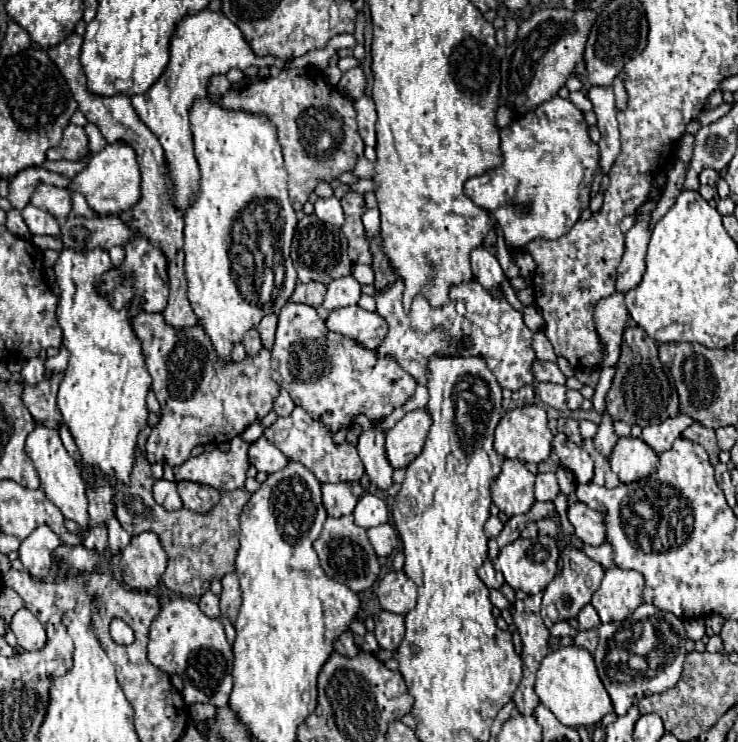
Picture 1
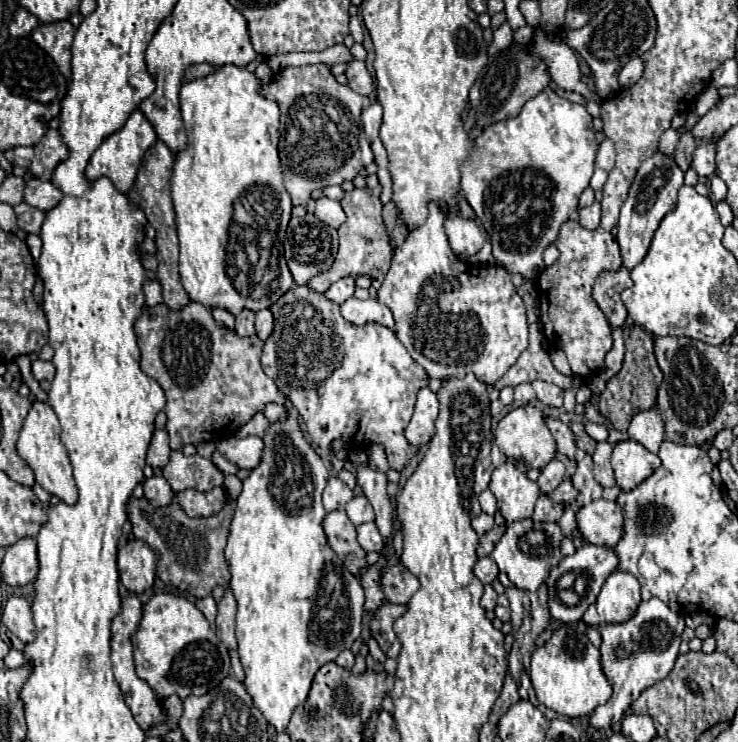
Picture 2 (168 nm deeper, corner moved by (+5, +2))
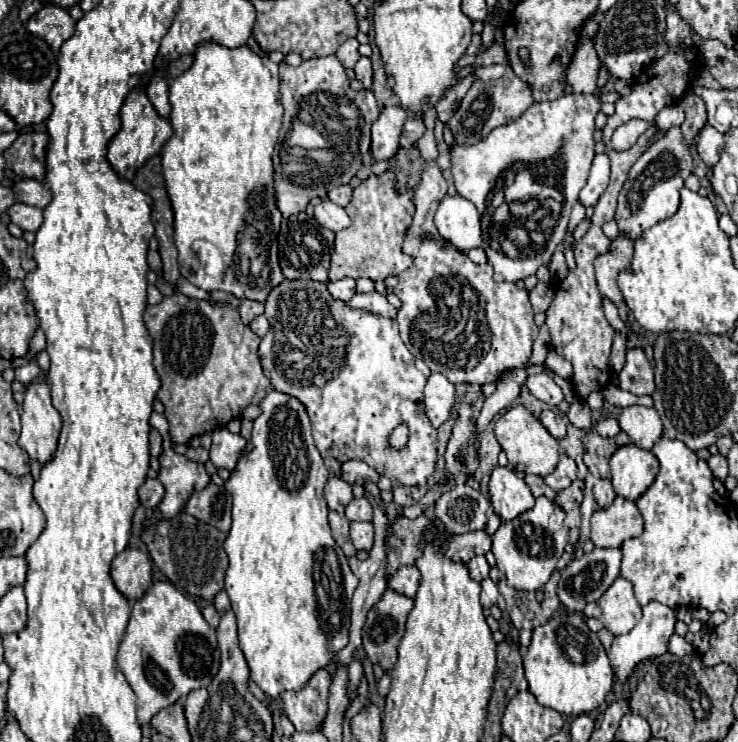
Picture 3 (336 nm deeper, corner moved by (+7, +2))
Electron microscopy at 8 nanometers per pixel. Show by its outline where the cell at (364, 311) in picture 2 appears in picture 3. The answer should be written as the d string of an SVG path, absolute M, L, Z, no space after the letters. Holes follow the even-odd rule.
M371 291L371 293L365 293L365 295L357 293L357 295L349 301L349 305L351 305L353 309L365 309L365 311L371 311L371 313L379 313L379 315L383 315L383 317L391 317L391 319L397 317L397 309L395 309L395 307L387 301L387 297L381 295L379 291Z

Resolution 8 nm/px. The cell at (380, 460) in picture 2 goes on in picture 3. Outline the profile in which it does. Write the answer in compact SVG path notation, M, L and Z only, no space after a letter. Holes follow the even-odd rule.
M345 461L341 465L341 479L349 485L365 485L367 481L379 481L379 473L375 473L375 469L371 469L367 463L363 461Z

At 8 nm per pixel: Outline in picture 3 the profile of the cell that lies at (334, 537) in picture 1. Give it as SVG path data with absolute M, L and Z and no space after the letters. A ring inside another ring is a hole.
M329 511L329 525L331 525L331 531L333 531L333 539L337 541L337 545L345 551L347 557L355 555L355 547L349 539L349 521L343 513L337 513L337 511Z

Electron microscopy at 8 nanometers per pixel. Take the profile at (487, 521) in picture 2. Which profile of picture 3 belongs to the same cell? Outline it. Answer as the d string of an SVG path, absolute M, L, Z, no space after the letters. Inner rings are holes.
M457 483L435 503L435 519L451 533L469 533L485 529L489 499L467 483Z

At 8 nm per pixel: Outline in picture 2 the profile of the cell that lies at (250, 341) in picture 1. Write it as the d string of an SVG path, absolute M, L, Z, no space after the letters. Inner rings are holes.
M241 311L237 317L235 317L235 333L239 337L253 337L255 335L255 327L253 327L253 319L255 319L255 313L253 311Z

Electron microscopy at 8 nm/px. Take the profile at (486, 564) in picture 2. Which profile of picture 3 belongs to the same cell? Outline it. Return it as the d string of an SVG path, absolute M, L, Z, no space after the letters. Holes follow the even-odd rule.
M485 555L473 557L473 559L467 563L467 569L469 569L469 577L475 579L477 583L481 583L481 581L489 575L489 563L487 563Z

